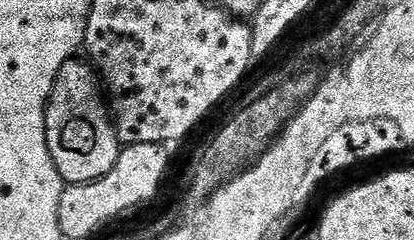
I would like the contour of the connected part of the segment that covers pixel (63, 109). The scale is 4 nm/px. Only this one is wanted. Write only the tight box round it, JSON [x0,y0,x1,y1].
[46,61,122,184]

